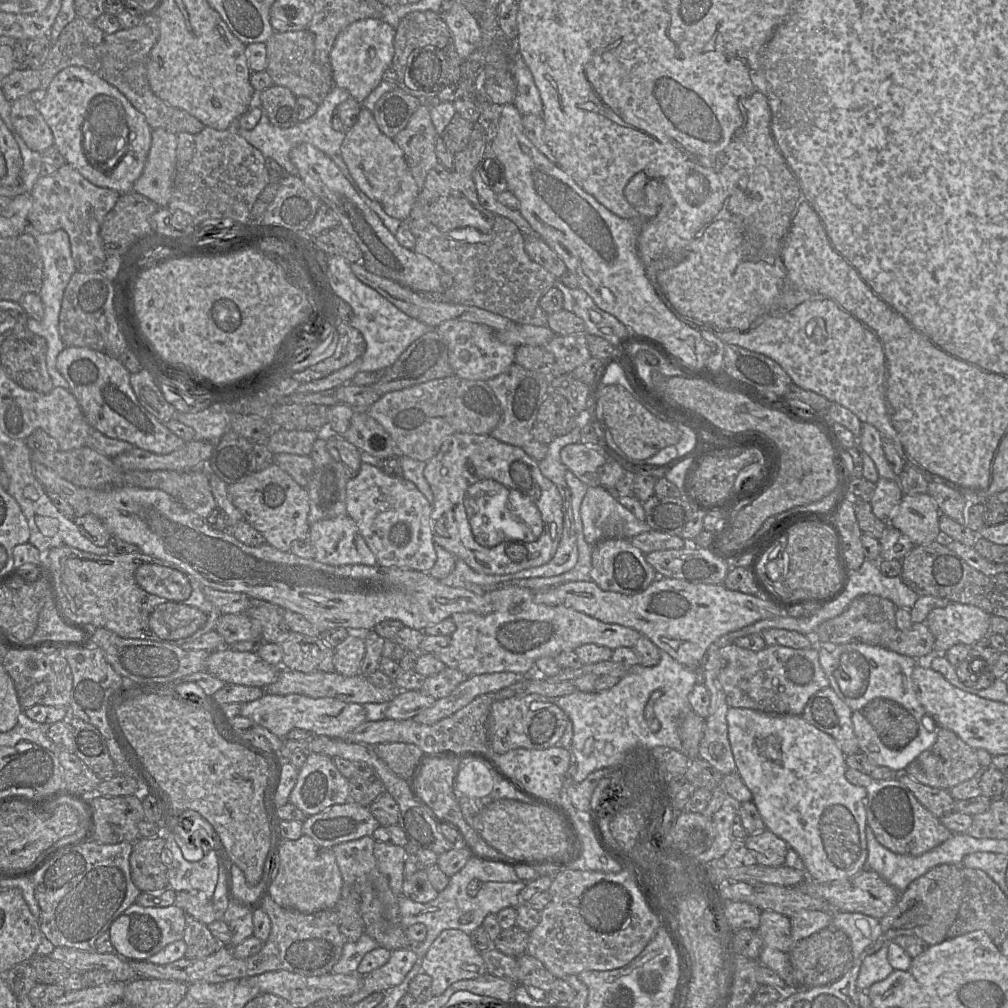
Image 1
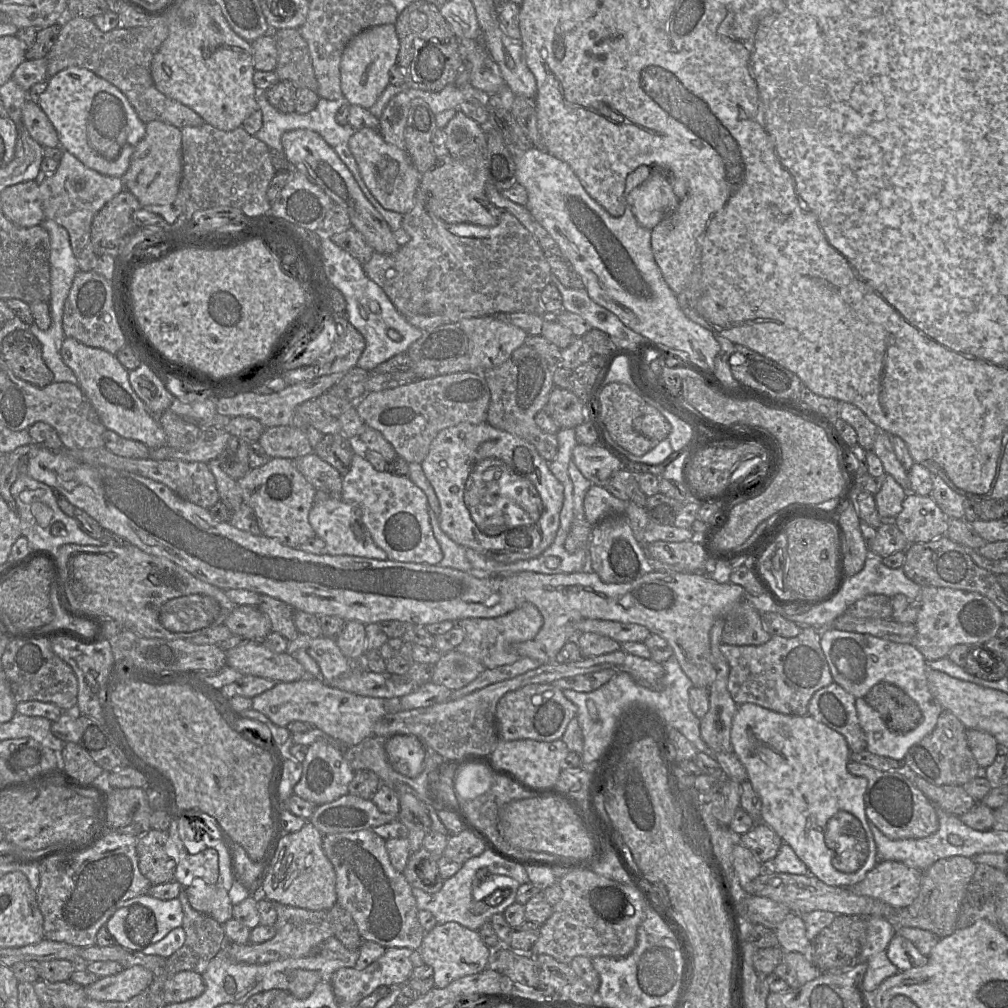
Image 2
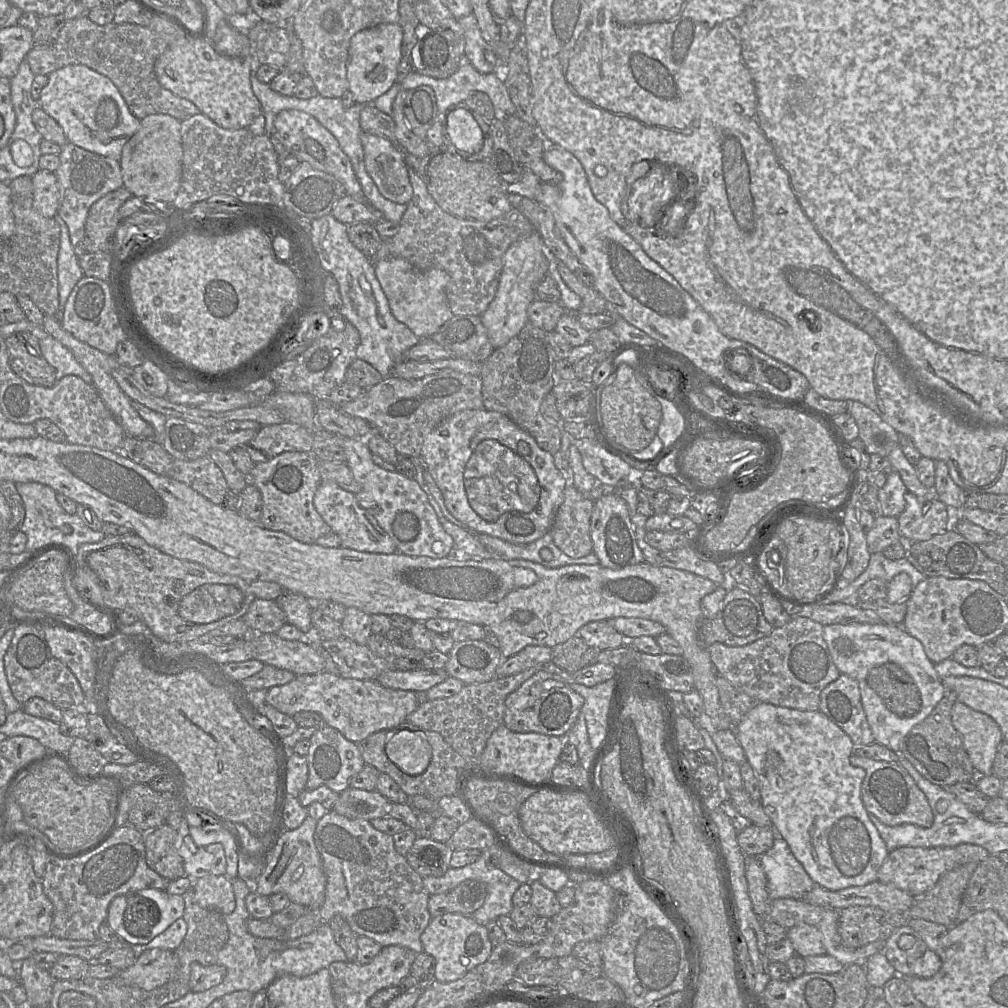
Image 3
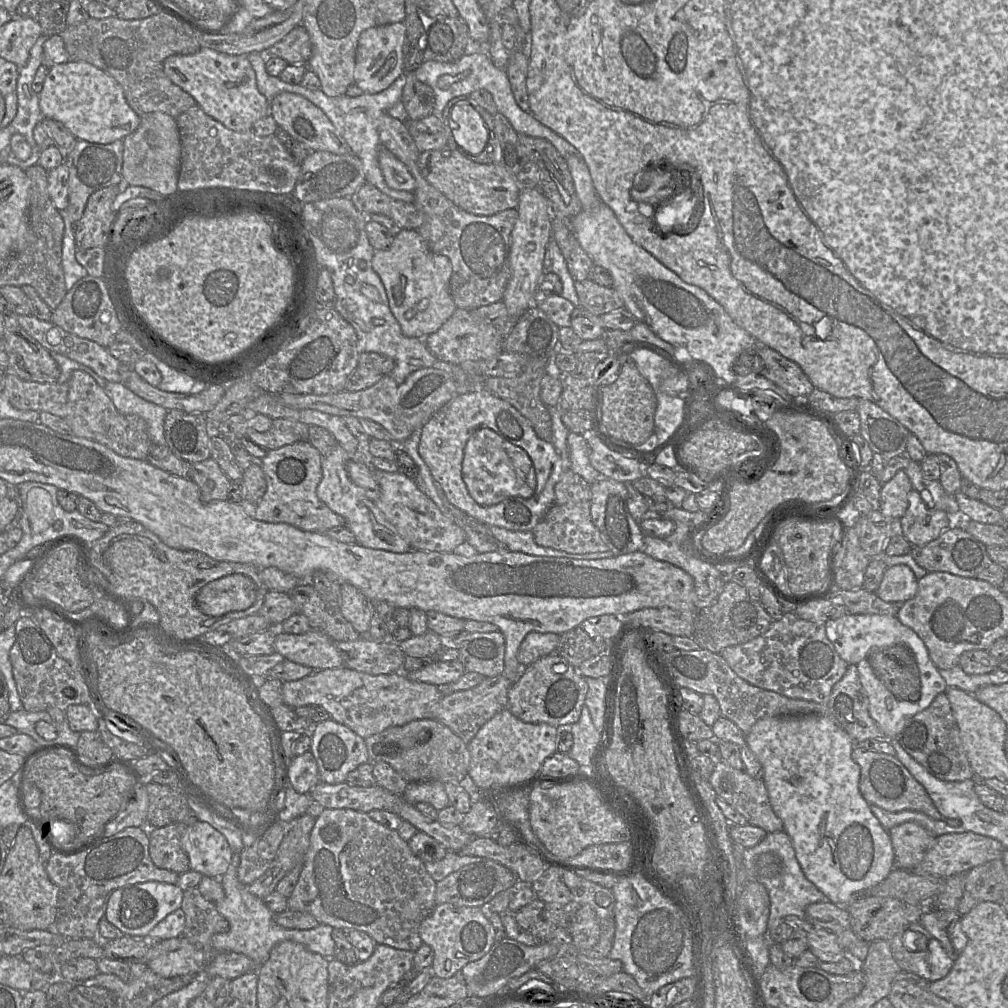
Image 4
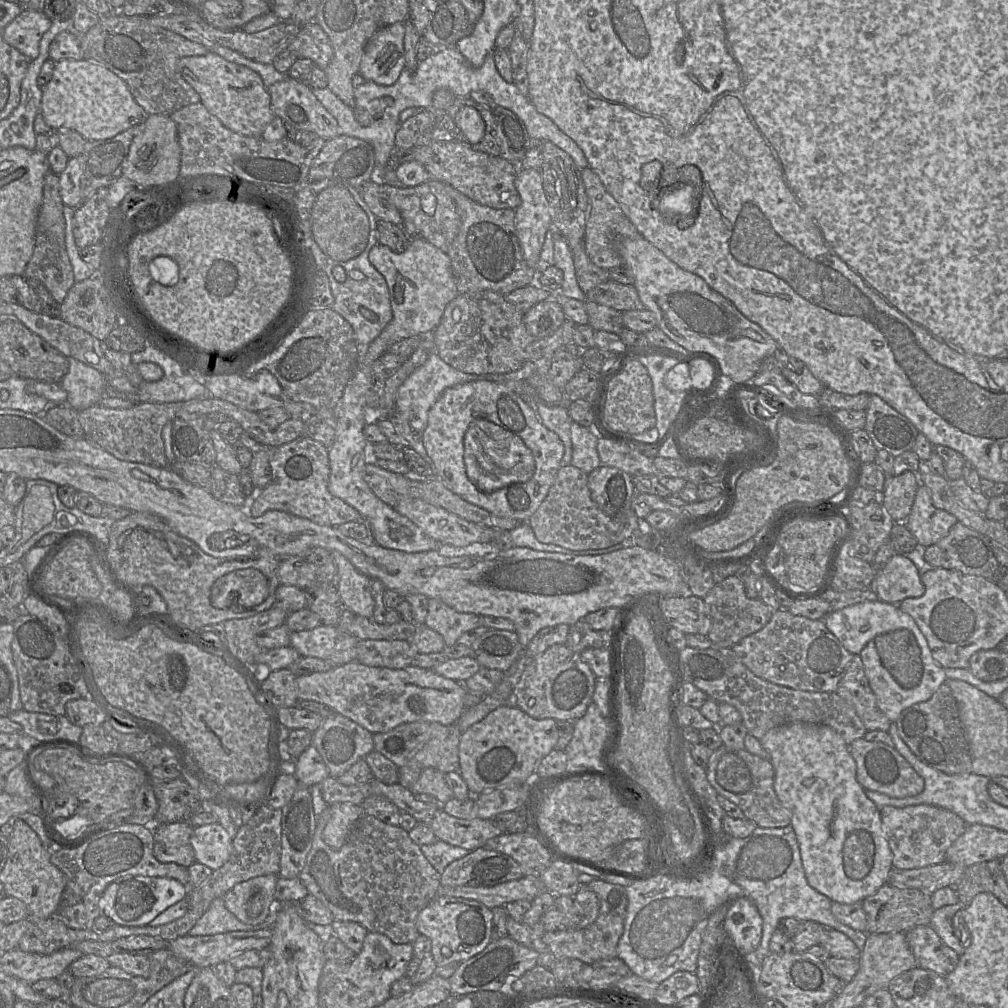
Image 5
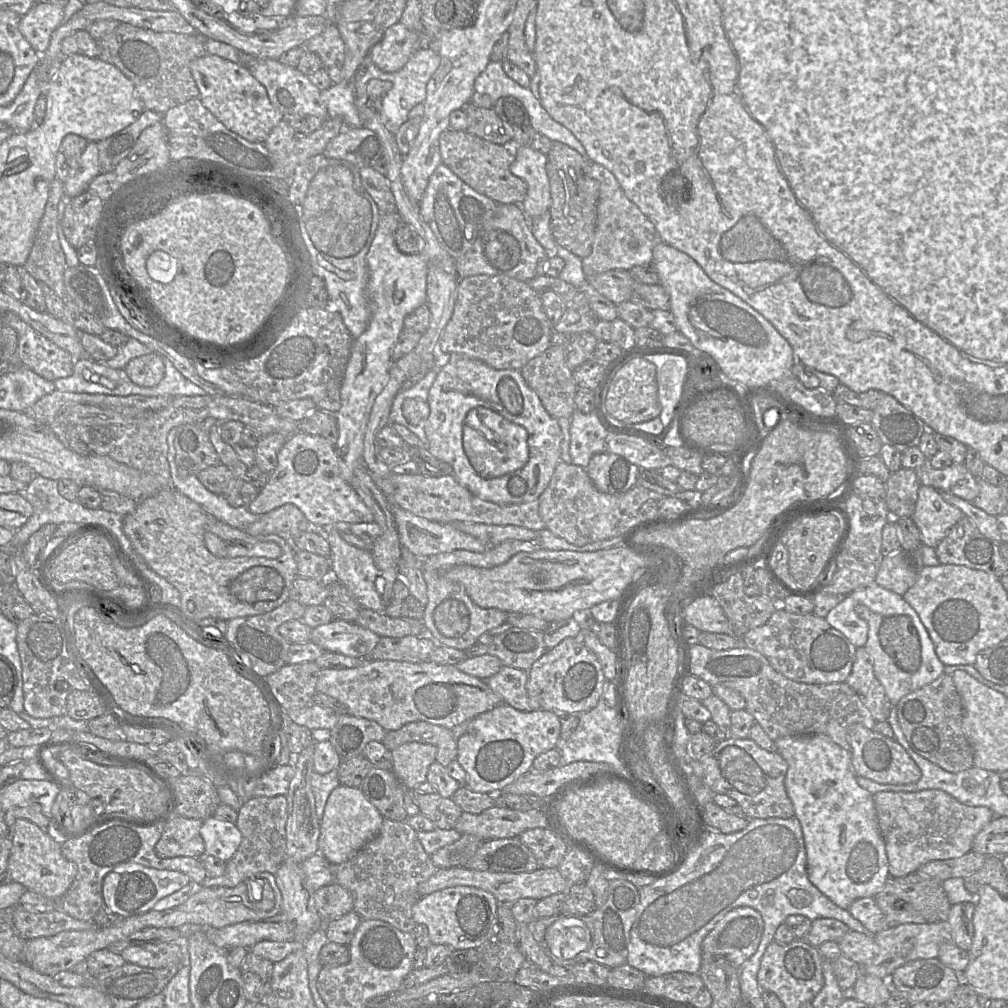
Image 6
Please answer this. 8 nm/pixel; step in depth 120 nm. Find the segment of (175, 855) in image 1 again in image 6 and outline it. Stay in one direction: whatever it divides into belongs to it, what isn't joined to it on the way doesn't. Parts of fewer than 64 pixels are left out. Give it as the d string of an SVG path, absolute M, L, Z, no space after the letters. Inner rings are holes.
M212 815L203 820L200 834L205 843L205 854L228 862L236 853L242 841L242 834L236 823Z

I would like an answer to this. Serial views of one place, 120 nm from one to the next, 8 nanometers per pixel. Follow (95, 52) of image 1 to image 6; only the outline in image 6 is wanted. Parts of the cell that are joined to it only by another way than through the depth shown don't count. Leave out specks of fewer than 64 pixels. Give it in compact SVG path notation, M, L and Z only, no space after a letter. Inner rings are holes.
M121 22L117 28L101 39L97 39L99 59L116 66L127 76L140 96L145 109L165 114L170 108L199 97L199 89L192 76L190 63L207 54L200 34L178 34L175 32L155 32Z

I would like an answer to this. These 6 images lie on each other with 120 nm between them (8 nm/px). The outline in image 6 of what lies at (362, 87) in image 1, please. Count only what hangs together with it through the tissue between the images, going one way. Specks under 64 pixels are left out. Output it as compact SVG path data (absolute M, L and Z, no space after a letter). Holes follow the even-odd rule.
M401 22L390 26L369 56L382 71L396 72L402 69L410 56L418 48L419 33L413 32Z

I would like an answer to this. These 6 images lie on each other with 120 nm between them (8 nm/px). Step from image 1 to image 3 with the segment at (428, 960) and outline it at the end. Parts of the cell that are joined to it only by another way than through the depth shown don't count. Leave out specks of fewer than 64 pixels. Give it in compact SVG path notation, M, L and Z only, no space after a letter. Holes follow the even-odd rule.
M446 913L431 918L420 937L423 951L435 959L434 978L441 983L456 981L478 965L484 963L492 953L487 929L471 915Z

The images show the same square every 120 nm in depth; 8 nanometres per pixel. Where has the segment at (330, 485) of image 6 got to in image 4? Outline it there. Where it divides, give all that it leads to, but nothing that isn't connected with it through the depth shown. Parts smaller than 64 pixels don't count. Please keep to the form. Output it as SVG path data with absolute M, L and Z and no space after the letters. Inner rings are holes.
M306 440L270 450L264 458L256 460L261 464L267 488L265 494L256 505L247 506L248 509L251 509L250 516L268 523L286 523L302 531L313 533L326 533L334 527L345 526L345 519L333 512L317 497L316 490L322 480L322 458L321 453Z

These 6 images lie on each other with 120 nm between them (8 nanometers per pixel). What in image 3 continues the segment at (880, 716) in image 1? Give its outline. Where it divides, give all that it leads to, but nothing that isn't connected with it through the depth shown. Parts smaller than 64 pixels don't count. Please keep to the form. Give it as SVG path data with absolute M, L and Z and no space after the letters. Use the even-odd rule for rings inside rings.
M888 662L871 669L868 685L889 711L901 718L910 718L921 709L921 696L911 675L900 665Z

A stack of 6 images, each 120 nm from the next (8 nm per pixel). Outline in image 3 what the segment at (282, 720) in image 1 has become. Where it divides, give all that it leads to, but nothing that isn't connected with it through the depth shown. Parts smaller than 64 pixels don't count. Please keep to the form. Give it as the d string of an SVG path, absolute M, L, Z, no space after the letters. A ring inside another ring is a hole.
M329 672L296 676L284 685L267 690L265 703L293 716L297 712L319 713L325 725L335 728L347 740L358 743L370 734L401 725L422 701L422 695L409 690L390 689L375 679L343 678Z

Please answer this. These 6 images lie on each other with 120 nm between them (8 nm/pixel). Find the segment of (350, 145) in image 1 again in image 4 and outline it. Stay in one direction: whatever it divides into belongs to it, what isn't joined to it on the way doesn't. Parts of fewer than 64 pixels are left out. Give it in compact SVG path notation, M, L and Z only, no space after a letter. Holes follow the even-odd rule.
M387 148L378 150L378 163L386 184L401 191L414 192L416 181L407 167Z

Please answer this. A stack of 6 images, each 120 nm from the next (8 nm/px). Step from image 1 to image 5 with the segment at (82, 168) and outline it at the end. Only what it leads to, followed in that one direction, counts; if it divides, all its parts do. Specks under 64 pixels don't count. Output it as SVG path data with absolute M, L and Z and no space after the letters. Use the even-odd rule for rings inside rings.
M87 59L56 62L50 81L42 88L41 113L53 130L72 129L86 140L113 138L140 125L147 116L119 76Z

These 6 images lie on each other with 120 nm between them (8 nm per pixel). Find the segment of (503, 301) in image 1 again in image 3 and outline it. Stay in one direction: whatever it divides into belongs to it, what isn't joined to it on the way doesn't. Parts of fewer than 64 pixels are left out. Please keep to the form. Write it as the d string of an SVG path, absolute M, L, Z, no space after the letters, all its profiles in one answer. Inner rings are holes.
M404 152L410 183L413 188L412 199L407 204L407 209L400 220L399 232L389 239L384 239L377 251L373 262L392 257L401 257L408 260L418 270L439 268L450 275L446 286L446 295L449 307L454 315L480 316L488 309L494 300L504 266L504 256L509 247L520 240L529 237L536 231L528 219L517 209L512 208L501 217L489 222L462 219L445 212L429 193L421 174L421 159Z

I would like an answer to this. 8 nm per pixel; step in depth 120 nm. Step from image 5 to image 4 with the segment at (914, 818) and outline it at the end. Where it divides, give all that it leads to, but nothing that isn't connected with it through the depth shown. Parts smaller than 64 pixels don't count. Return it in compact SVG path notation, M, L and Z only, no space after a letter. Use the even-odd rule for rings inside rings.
M905 822L891 828L889 837L895 855L895 866L913 870L923 860L935 837L916 822Z

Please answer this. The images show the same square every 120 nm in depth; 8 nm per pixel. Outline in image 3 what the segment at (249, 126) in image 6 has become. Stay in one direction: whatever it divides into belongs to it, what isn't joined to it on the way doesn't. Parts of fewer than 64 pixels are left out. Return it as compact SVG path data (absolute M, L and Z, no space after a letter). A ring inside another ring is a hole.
M228 22L219 23L215 34L208 38L185 34L182 39L172 43L156 60L154 70L156 77L164 88L175 95L193 102L207 117L217 125L228 130L248 128L253 120L262 114L260 101L251 86L253 69L253 46L247 35L232 27Z

